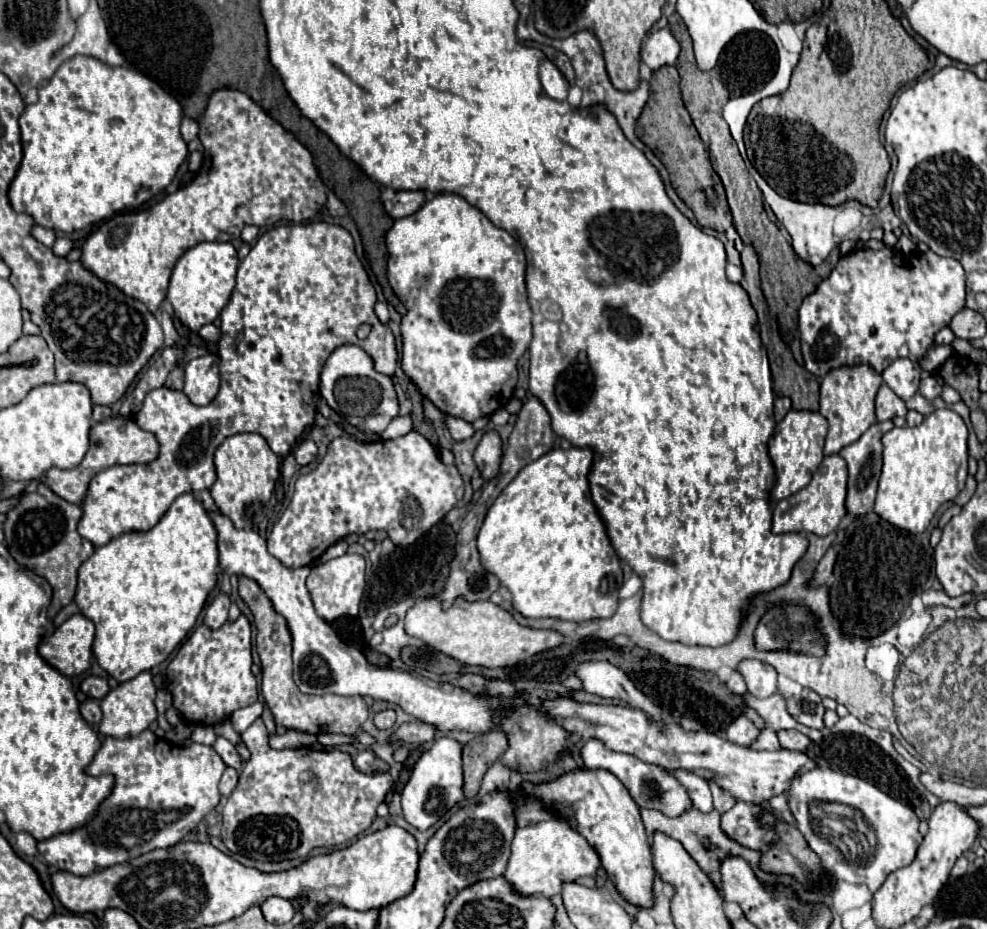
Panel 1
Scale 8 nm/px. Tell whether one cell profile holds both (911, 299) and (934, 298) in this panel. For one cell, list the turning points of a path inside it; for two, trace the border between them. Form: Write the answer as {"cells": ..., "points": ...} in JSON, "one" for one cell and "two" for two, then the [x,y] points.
{"cells":"one","points":[[926,298]]}

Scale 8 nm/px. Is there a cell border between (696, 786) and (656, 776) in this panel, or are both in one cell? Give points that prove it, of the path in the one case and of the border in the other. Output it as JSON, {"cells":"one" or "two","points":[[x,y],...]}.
{"cells":"two","points":[[669,770],[686,788],[692,800],[692,806]]}

